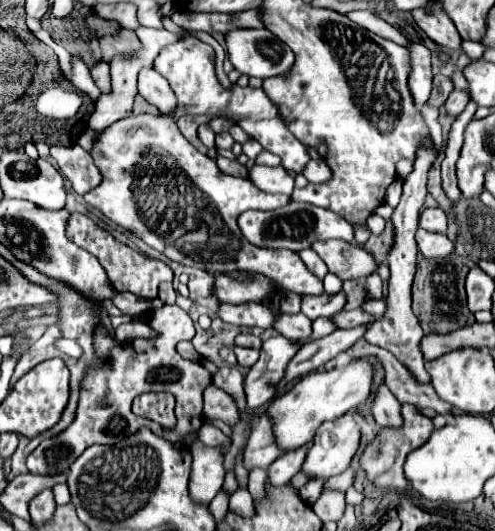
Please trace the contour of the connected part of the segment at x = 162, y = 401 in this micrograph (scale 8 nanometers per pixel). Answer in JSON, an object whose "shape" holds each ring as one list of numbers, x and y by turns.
{"shape":[[146,392,146,394,140,394,134,400,132,410,138,416,144,416,148,420,160,422,166,428,172,428,176,424,174,398,168,392]]}

